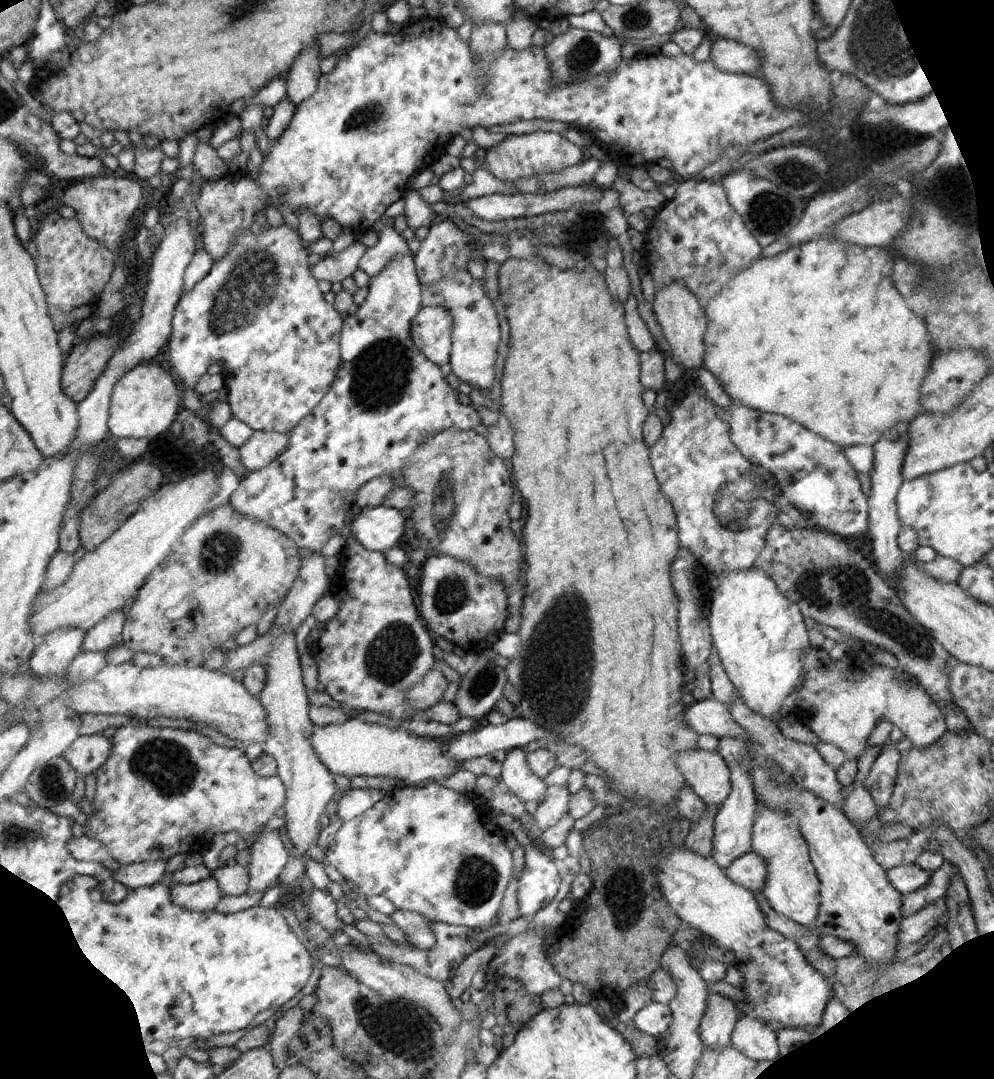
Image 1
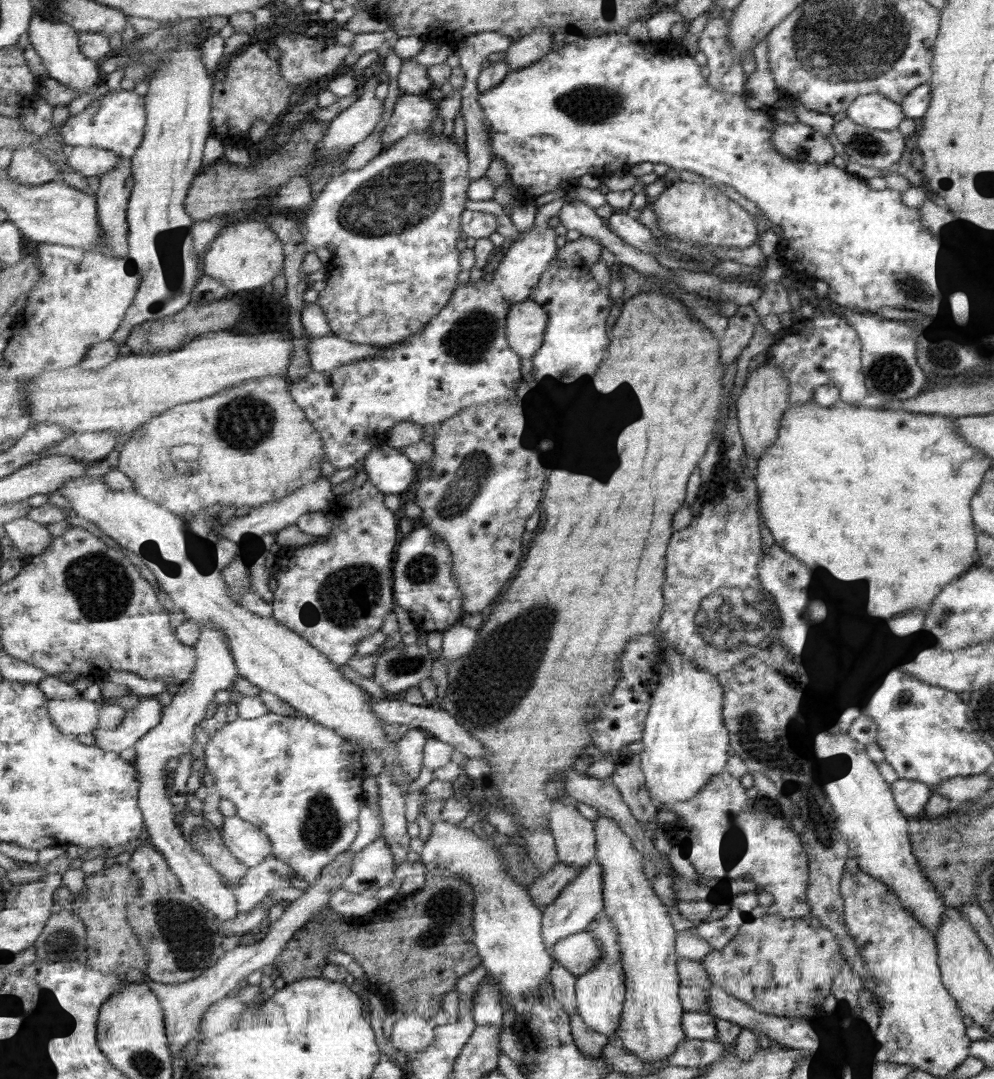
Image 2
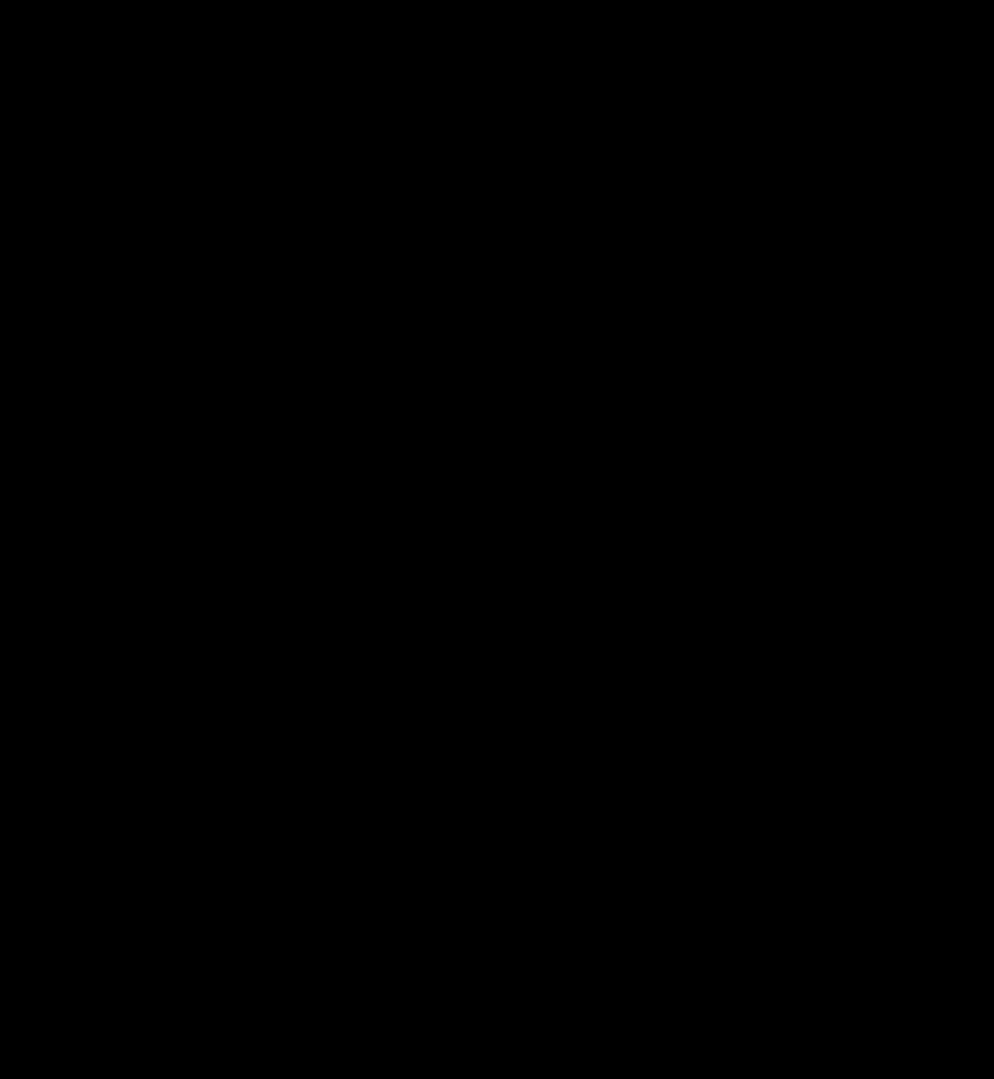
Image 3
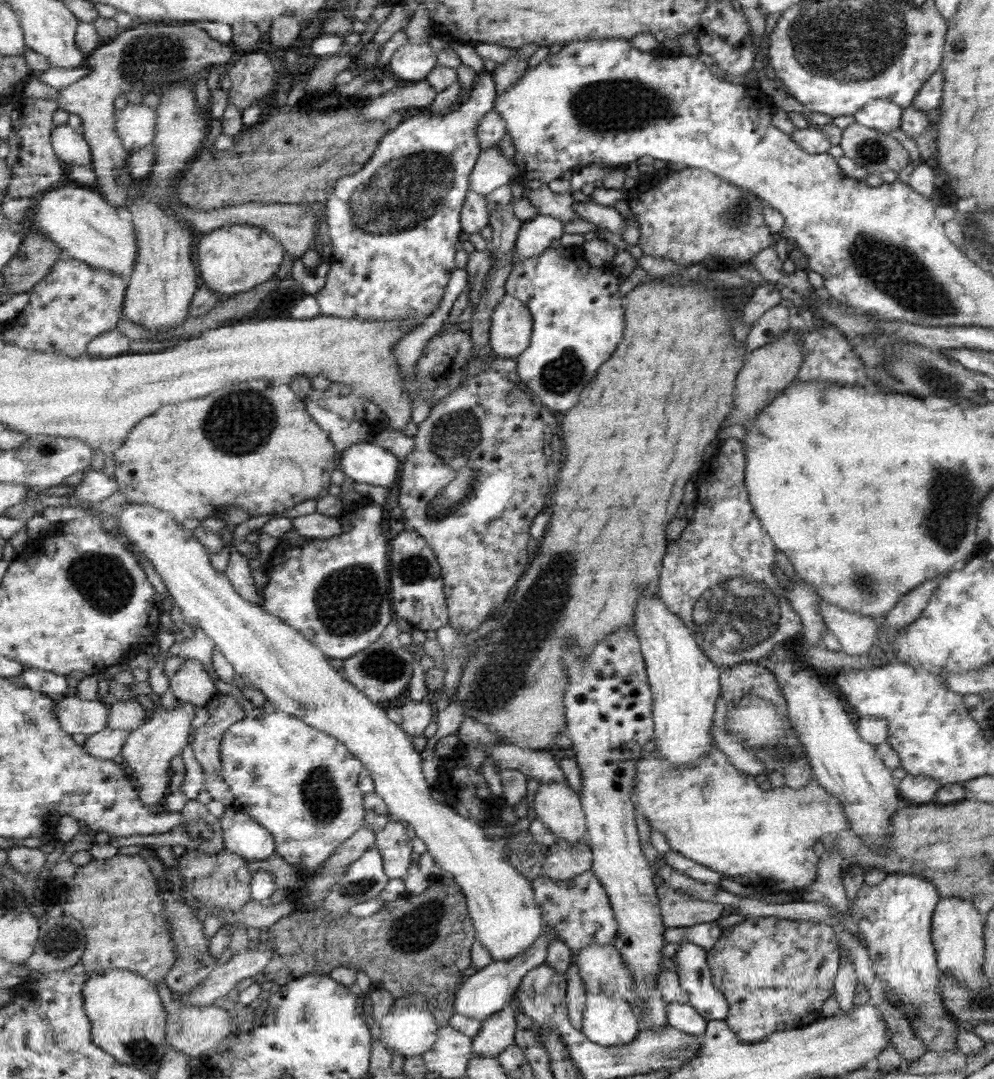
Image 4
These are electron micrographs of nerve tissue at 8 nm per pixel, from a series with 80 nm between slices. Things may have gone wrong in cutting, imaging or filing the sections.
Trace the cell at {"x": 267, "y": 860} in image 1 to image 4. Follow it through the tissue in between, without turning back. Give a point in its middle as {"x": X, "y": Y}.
{"x": 107, "y": 745}

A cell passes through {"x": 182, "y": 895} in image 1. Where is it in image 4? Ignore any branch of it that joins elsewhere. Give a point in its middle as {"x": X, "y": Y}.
{"x": 77, "y": 716}

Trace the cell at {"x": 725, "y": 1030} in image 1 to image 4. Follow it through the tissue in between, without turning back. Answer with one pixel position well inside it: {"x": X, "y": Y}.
{"x": 497, "y": 1034}

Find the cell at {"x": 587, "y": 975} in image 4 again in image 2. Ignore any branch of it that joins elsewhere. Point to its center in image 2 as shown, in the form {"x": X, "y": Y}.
{"x": 579, "y": 953}

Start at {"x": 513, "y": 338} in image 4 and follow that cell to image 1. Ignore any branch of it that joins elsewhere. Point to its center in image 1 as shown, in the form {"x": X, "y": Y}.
{"x": 431, "y": 329}

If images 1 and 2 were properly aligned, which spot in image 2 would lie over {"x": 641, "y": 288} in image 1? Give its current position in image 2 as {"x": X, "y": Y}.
{"x": 741, "y": 383}

